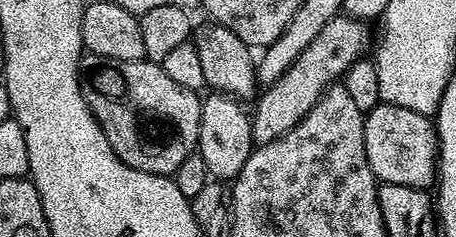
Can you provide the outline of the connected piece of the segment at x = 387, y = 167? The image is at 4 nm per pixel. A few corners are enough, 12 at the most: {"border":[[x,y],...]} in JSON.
{"border":[[380,102],[364,117],[380,183],[420,190],[437,178],[428,117]]}

